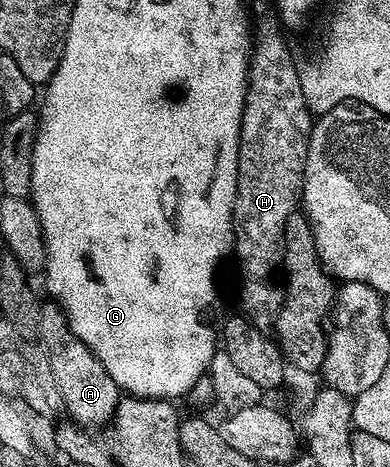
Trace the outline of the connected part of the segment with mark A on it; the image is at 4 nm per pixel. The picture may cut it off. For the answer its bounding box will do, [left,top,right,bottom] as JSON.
[39,300,122,428]

